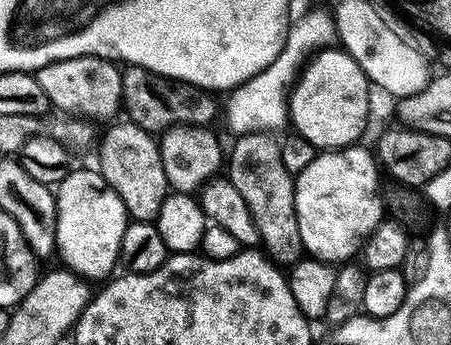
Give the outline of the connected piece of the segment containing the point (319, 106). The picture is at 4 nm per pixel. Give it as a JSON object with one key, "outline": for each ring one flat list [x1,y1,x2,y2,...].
{"outline":[[341,47,321,49,301,69,288,96,288,120,293,131,317,150,337,150,359,143,370,116,370,80]]}

